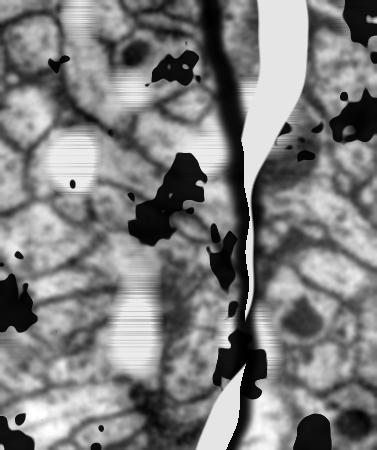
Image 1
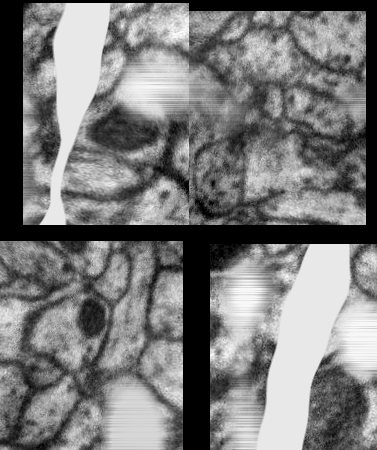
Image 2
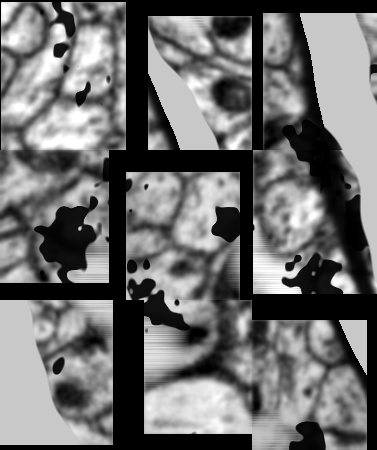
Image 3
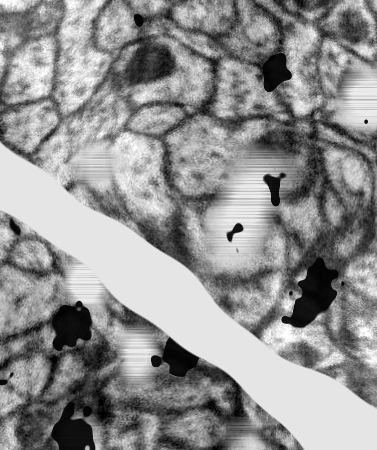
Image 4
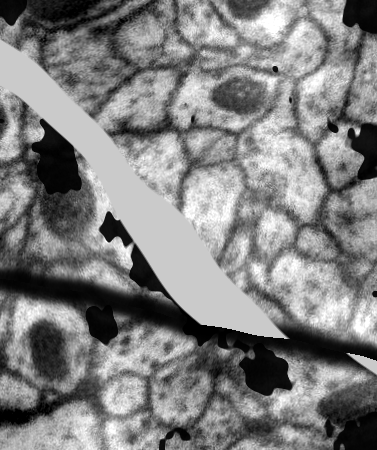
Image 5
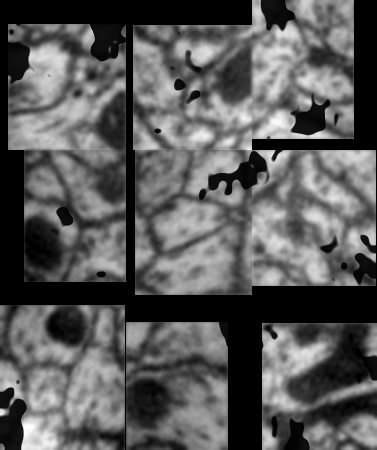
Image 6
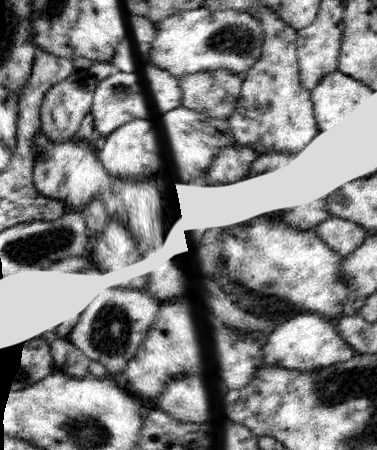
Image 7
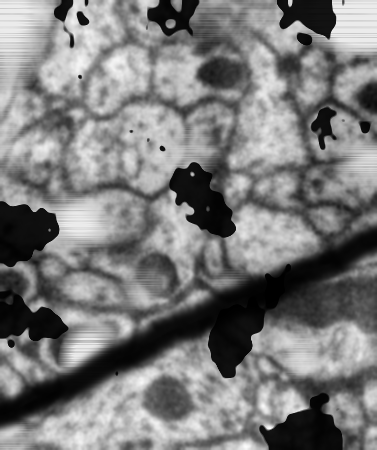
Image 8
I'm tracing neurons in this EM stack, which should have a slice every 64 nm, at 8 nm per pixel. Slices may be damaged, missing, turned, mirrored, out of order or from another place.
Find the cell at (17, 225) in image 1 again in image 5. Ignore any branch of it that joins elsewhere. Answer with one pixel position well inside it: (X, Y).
(321, 295)

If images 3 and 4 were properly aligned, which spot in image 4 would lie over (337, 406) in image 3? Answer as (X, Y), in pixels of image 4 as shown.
(248, 96)

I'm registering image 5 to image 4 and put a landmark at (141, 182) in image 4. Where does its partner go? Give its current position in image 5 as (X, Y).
(206, 214)

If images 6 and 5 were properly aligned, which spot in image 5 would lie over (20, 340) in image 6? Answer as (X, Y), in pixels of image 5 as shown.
(179, 108)

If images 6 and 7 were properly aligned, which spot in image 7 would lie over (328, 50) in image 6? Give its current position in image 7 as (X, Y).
(285, 448)

